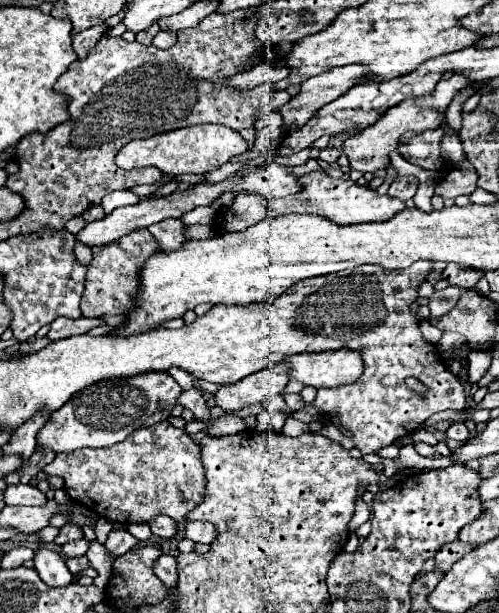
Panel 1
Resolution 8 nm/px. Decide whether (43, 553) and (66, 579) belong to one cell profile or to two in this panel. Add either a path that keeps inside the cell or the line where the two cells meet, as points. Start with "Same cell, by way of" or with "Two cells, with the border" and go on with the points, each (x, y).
Same cell, by way of (56, 565)

